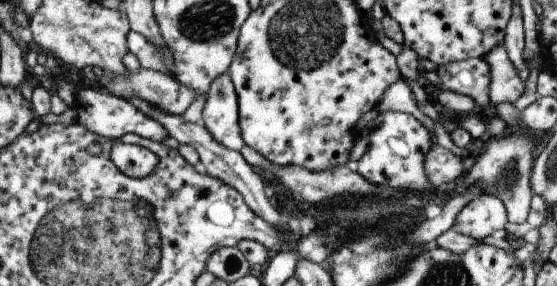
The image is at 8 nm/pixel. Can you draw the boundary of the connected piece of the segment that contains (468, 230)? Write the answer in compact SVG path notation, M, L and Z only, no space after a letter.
M484 192L458 214L457 226L460 233L481 242L490 235L500 236L508 221L506 204L498 196Z

